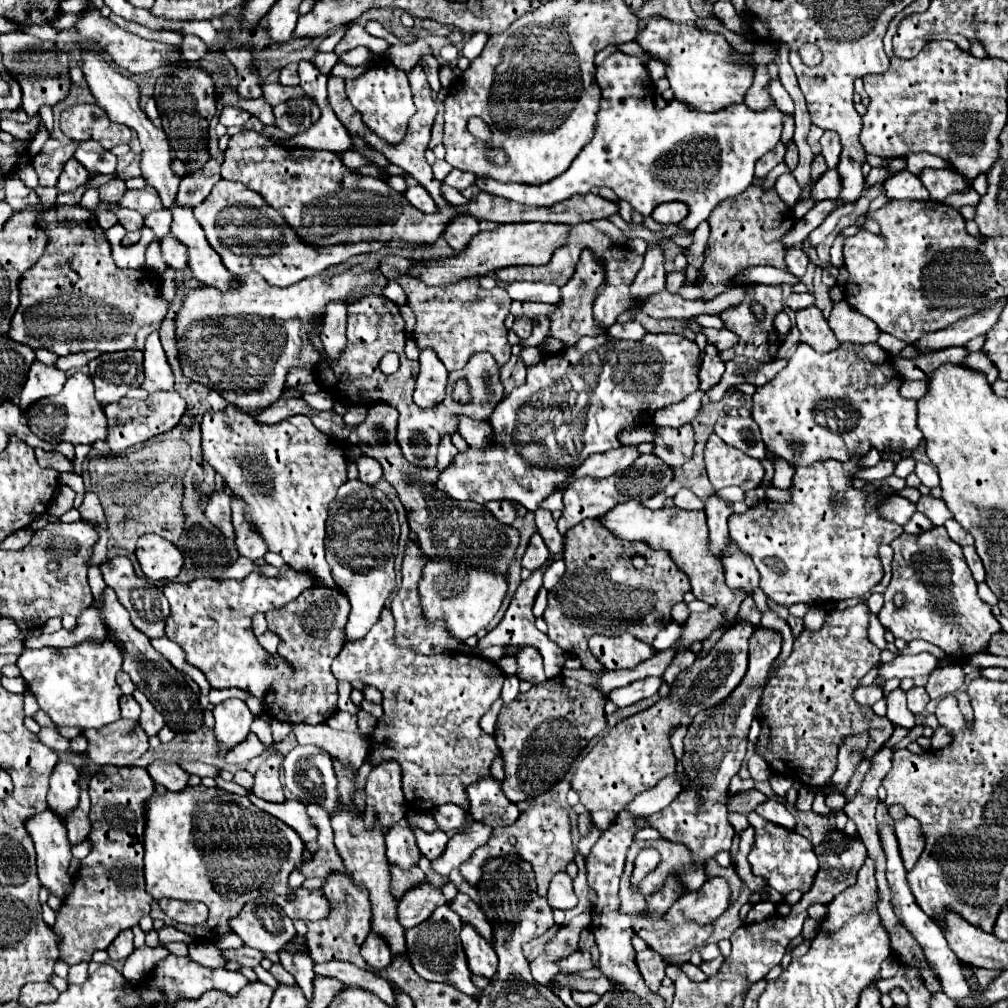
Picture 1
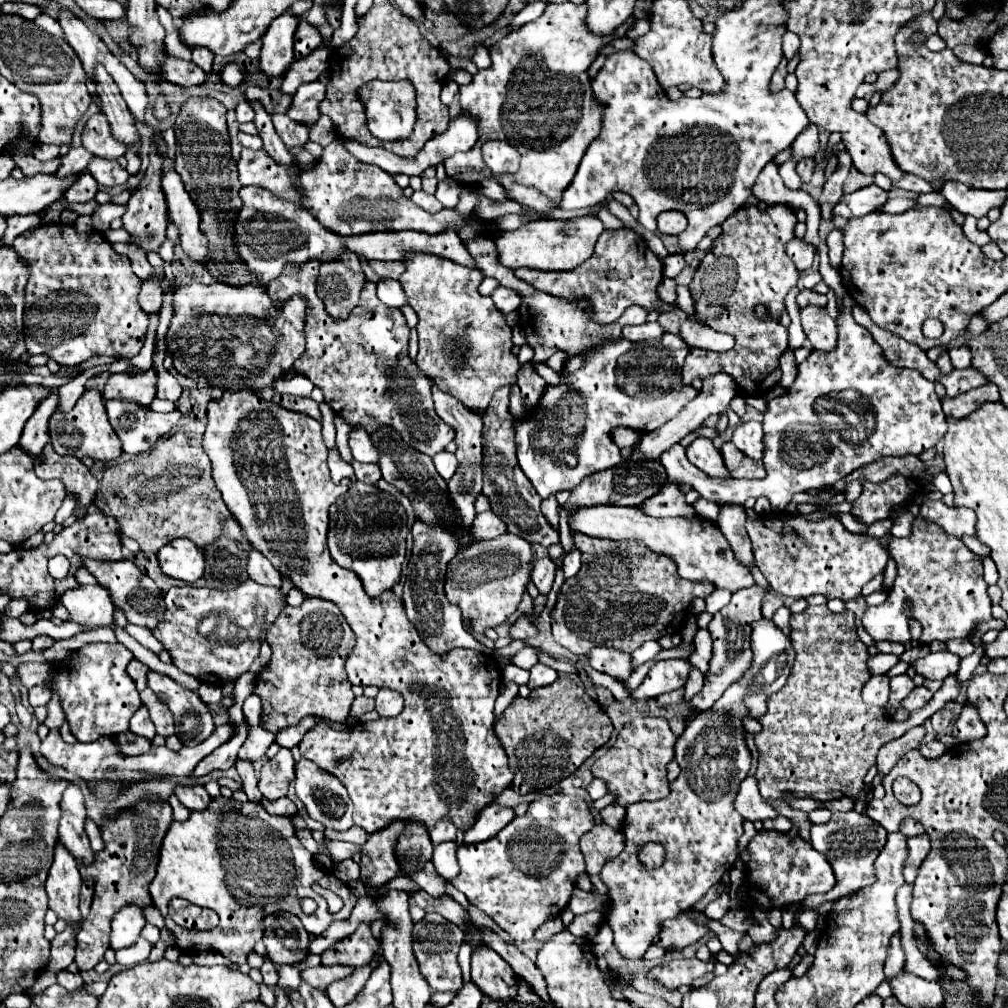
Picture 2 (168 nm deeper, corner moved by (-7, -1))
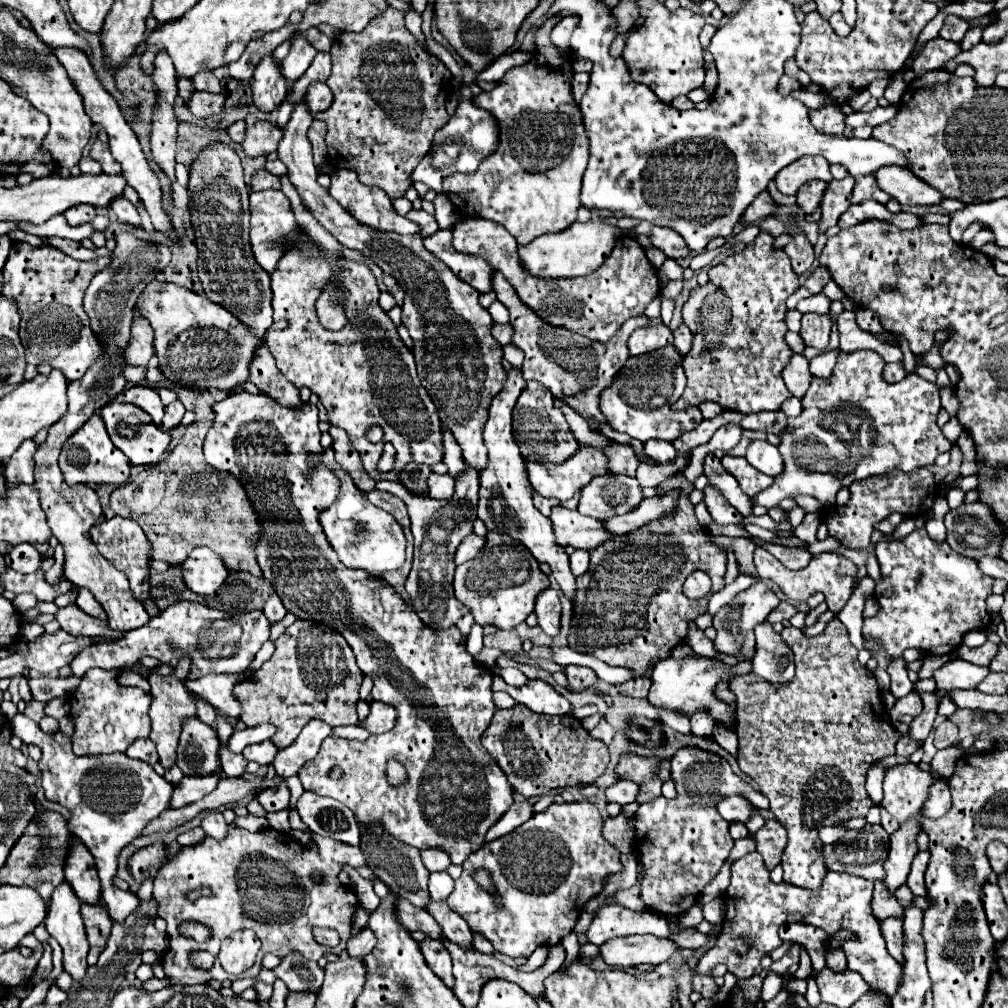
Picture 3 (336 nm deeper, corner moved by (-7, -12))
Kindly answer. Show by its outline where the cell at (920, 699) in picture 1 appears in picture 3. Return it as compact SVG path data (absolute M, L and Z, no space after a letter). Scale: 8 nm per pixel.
M911 692L911 694L907 694L907 696L903 696L903 698L899 698L899 700L895 702L895 706L889 710L889 716L891 716L893 722L897 722L899 716L903 716L903 714L919 716L921 708L923 708L923 704L921 704L919 694L917 694L917 692Z

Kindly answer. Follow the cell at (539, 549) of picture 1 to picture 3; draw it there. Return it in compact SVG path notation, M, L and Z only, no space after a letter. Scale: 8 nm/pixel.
M553 588L539 594L537 604L535 604L535 614L544 633L551 637L555 637L559 633L561 628L561 624L559 624L561 602L559 602L559 596Z

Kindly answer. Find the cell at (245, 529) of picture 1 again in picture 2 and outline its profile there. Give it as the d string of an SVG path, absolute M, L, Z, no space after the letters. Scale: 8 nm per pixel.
M251 547L251 551L249 551L247 573L249 573L249 577L251 577L253 581L257 581L257 583L281 587L281 575L279 575L279 571L263 557L263 553L255 551L253 547Z

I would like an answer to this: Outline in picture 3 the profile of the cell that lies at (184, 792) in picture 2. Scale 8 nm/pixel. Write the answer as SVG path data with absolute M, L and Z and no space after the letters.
M213 810L213 812L209 812L209 818L203 820L201 828L207 832L207 836L211 836L211 838L215 838L215 840L223 840L223 838L227 836L229 824L225 822L225 818L223 818L221 812Z

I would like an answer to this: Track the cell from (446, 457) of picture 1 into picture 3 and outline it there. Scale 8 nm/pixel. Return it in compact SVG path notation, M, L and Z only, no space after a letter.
M431 474L427 478L427 486L429 486L429 498L435 500L449 500L455 492L455 480L449 474Z

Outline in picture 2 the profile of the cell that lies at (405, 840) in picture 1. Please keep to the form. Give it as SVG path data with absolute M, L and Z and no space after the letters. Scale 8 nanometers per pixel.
M427 861L427 865L425 865L419 873L411 873L411 879L413 879L421 889L425 889L427 893L431 893L433 897L445 895L445 881L435 873L435 867L433 867L431 861Z

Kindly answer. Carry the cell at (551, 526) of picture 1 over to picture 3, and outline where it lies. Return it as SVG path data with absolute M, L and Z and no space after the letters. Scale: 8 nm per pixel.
M533 490L533 504L535 504L535 508L537 508L543 516L549 516L551 508L553 508L553 506L557 506L557 504L559 504L559 500L539 496L539 492L535 492L535 490Z

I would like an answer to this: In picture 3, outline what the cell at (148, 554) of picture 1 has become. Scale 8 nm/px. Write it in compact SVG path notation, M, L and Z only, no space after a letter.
M195 548L181 564L181 574L189 590L197 594L213 594L227 580L229 568L223 564L221 556L209 548Z

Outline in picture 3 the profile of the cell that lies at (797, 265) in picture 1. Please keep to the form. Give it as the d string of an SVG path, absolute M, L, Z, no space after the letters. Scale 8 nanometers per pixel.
M793 232L791 242L783 250L791 258L795 274L803 274L811 268L811 264L813 264L813 246L811 246L811 242L807 240L807 236L803 232Z

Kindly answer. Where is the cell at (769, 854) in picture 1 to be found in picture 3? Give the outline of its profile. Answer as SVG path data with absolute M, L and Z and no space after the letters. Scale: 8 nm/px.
M751 852L731 864L731 882L723 894L723 930L717 938L717 944L699 960L699 966L693 972L693 976L709 976L709 972L717 964L725 964L727 970L737 978L749 978L759 968L761 958L769 956L775 948L779 948L779 926L783 922L803 922L825 930L829 936L833 936L837 930L855 932L859 940L847 940L847 944L843 944L843 952L849 962L847 966L859 972L863 980L871 984L873 990L893 996L901 982L901 966L889 956L885 948L885 940L879 930L879 920L871 912L871 896L871 880L831 870L823 878L823 886L819 890L805 890L785 882L773 884L769 880L769 872L759 852Z

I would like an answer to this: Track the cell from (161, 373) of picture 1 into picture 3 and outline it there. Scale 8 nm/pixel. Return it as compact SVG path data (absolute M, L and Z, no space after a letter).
M177 400L173 404L169 404L165 408L165 416L163 416L163 428L165 430L171 430L171 428L177 428L181 424L181 418L185 414L185 406Z

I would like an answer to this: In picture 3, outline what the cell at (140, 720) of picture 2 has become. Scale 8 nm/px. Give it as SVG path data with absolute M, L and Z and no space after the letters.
M145 738L145 740L135 740L135 742L129 746L127 756L129 756L129 758L143 760L143 762L147 762L147 764L151 764L151 766L155 766L155 762L157 762L155 744L151 744L149 738Z

